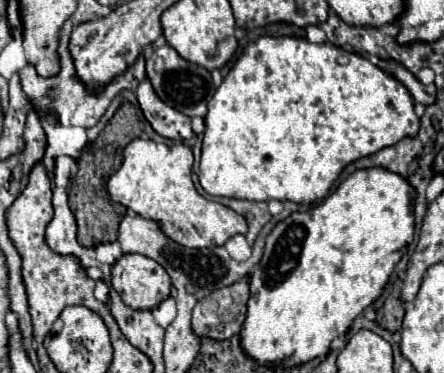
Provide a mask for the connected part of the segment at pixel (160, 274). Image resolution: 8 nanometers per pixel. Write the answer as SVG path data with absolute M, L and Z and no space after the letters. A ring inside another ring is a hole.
M125 253L111 265L113 287L133 309L153 309L171 293L167 271L139 253Z

